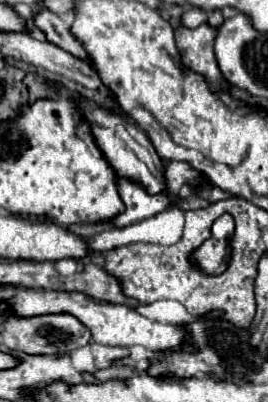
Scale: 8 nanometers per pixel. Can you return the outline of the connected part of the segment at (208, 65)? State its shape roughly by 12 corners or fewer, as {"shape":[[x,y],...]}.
{"shape":[[175,29],[185,67],[205,75],[213,89],[221,71],[213,55],[217,29]]}

